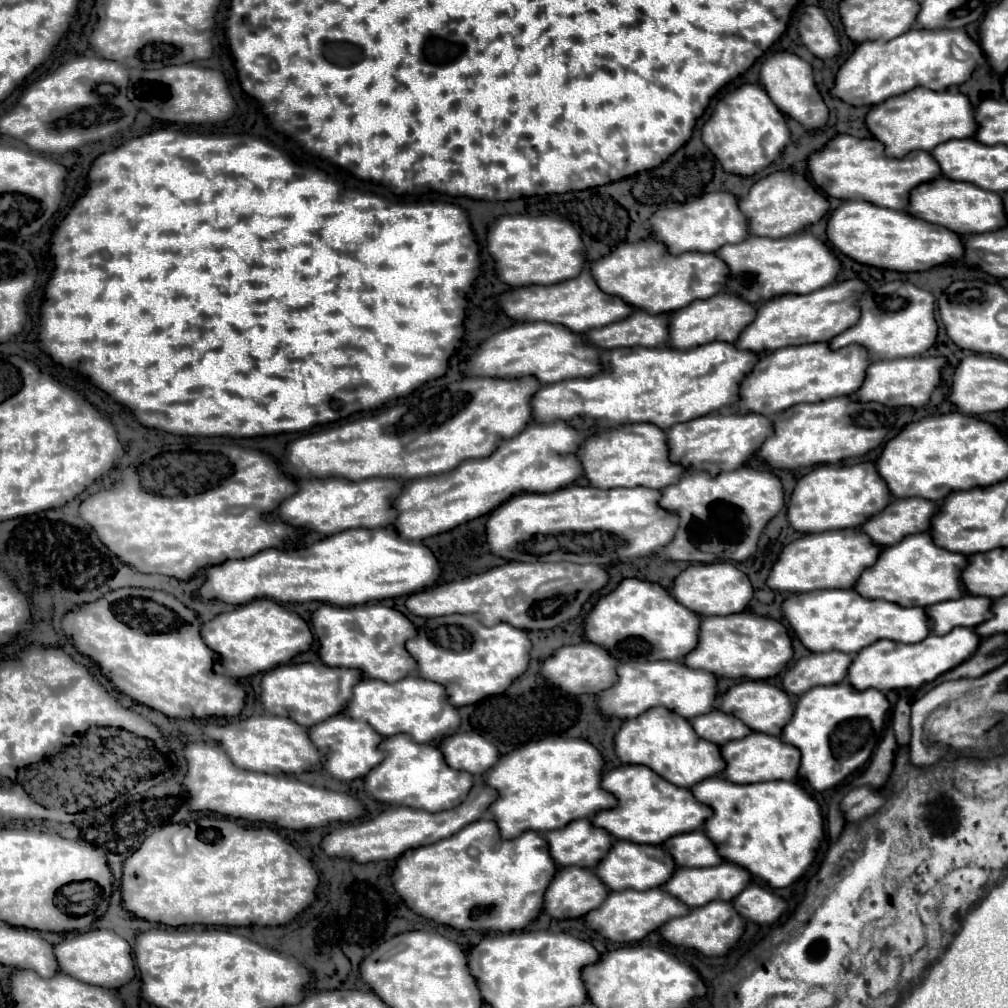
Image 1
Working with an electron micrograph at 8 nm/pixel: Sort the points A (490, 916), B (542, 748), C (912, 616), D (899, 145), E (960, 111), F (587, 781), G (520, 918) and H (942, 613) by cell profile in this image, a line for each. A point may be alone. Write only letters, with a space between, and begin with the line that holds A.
A G
B F
C
D E
H

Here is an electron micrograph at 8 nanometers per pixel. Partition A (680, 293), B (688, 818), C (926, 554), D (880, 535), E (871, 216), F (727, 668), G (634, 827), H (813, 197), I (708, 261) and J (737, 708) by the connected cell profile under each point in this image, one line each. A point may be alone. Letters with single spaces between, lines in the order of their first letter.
A I
B G
C
D
E
F
H
J

